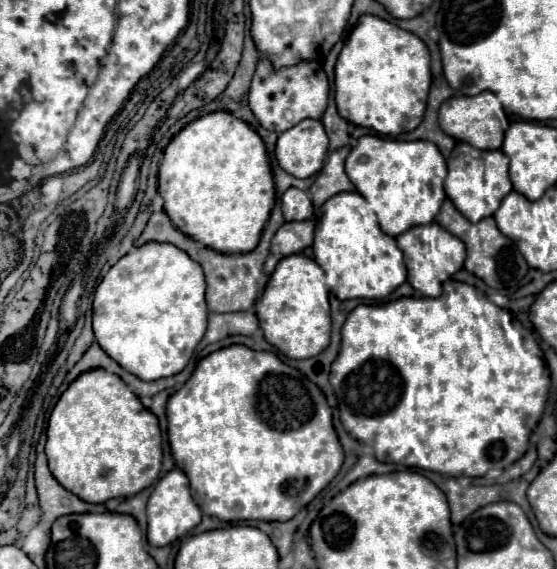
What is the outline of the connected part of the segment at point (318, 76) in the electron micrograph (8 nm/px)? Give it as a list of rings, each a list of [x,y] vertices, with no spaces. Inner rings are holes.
[[[260,59],[252,87],[250,87],[250,109],[260,121],[260,125],[268,131],[276,131],[278,135],[300,123],[302,119],[320,119],[324,115],[328,103],[328,79],[322,71],[320,61],[302,61],[294,67],[274,69],[268,59]]]

